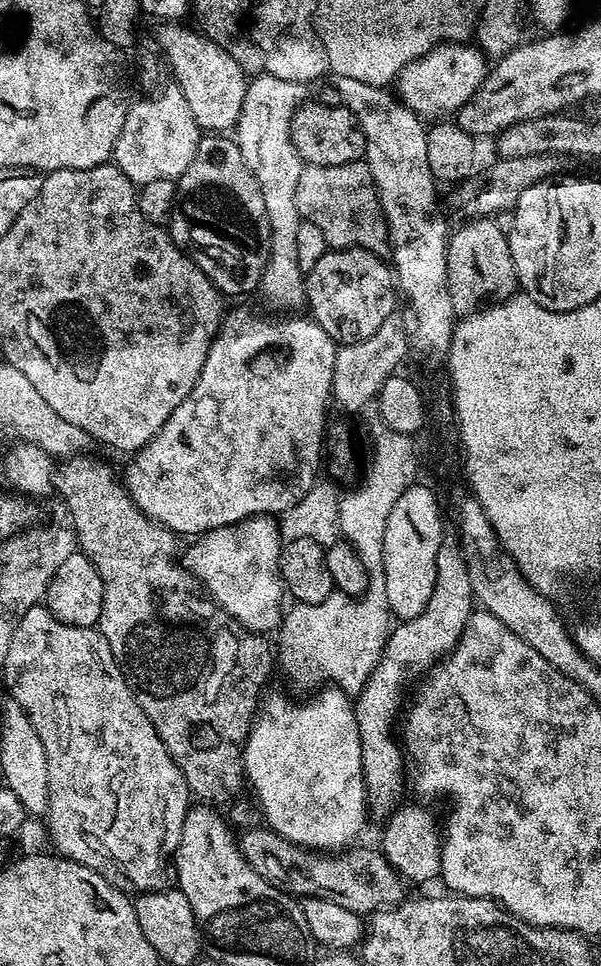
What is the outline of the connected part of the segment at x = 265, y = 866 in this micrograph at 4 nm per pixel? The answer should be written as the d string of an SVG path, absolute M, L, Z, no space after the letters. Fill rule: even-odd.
M267 826L248 828L239 837L238 843L246 862L250 862L250 866L258 870L262 878L297 897L317 896L328 902L335 902L346 910L354 910L361 918L398 906L406 899L405 877L396 872L383 851L375 847L353 846L335 854L325 854L320 850L301 848L299 844L282 838Z

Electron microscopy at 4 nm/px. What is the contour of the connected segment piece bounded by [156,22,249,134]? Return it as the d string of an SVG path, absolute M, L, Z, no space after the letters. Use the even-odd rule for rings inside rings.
M164 22L156 32L156 40L160 43L160 48L168 58L172 66L172 72L176 75L175 83L178 85L181 94L186 98L186 106L194 114L198 126L208 134L228 134L233 131L242 114L242 102L246 98L249 77L245 76L244 71L222 46L218 46L213 40L201 34L195 27L187 28L184 22Z

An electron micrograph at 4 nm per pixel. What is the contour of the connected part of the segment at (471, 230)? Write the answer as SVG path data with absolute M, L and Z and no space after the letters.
M472 218L464 223L468 224L462 225L457 232L455 229L448 238L448 289L453 313L460 318L470 316L474 312L483 312L493 304L511 300L518 292L508 238L502 234L502 230L498 230L495 219Z

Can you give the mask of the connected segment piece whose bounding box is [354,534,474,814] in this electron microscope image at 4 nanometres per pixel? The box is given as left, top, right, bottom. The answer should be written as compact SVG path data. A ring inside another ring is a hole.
M445 535L438 546L438 562L436 563L436 582L434 594L427 600L426 610L418 614L418 618L410 618L397 623L388 634L380 661L373 668L369 680L365 682L364 689L355 697L356 725L362 746L362 770L364 771L364 786L369 809L374 813L388 814L401 803L400 795L404 792L404 768L406 772L406 756L402 751L401 741L392 733L392 727L397 727L396 711L405 703L404 691L411 689L425 674L432 669L456 647L464 628L468 624L474 611L474 597L470 586L470 574L466 566L466 558L460 549L459 539L455 535Z

